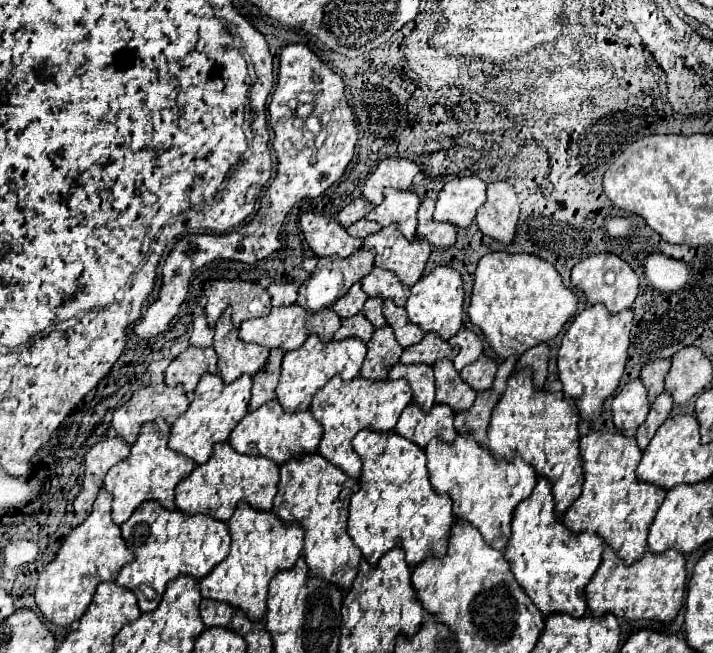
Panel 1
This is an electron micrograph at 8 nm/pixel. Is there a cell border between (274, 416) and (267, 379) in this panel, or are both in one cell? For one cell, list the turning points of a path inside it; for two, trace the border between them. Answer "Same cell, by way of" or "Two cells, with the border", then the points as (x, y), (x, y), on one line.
Two cells, with the border (249, 412), (256, 411), (258, 410), (258, 408), (260, 408), (260, 406), (266, 405), (268, 402), (271, 402), (275, 399)

